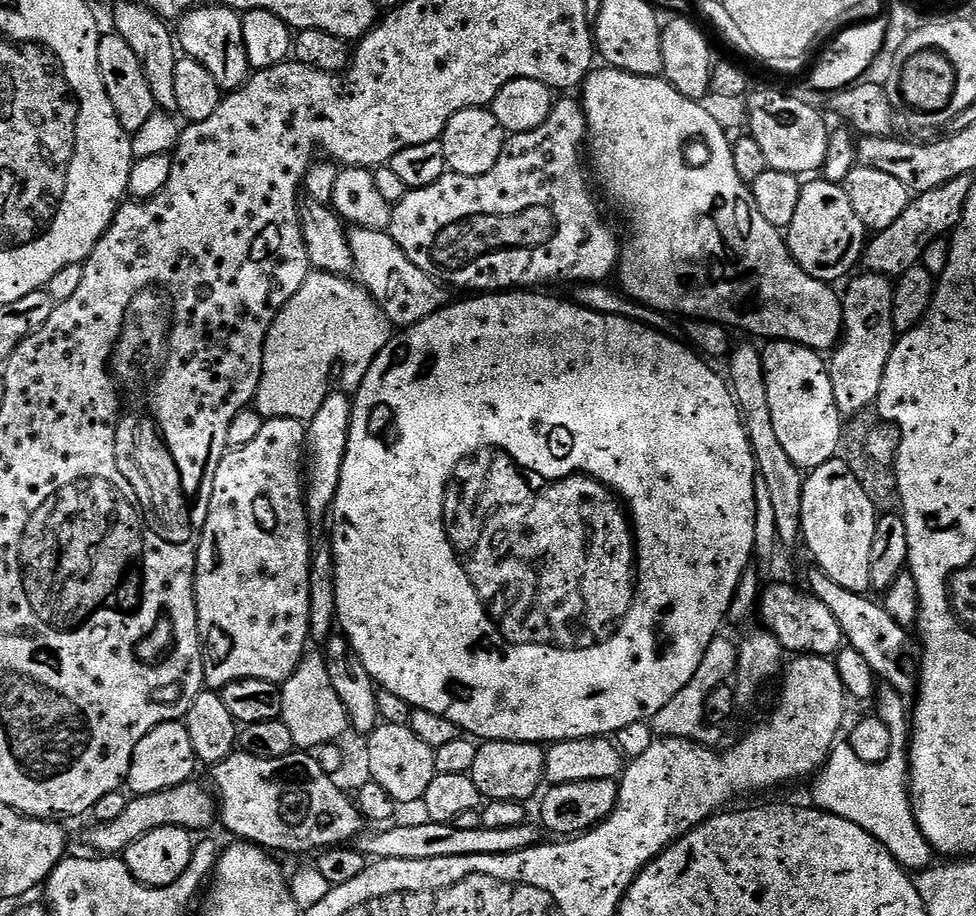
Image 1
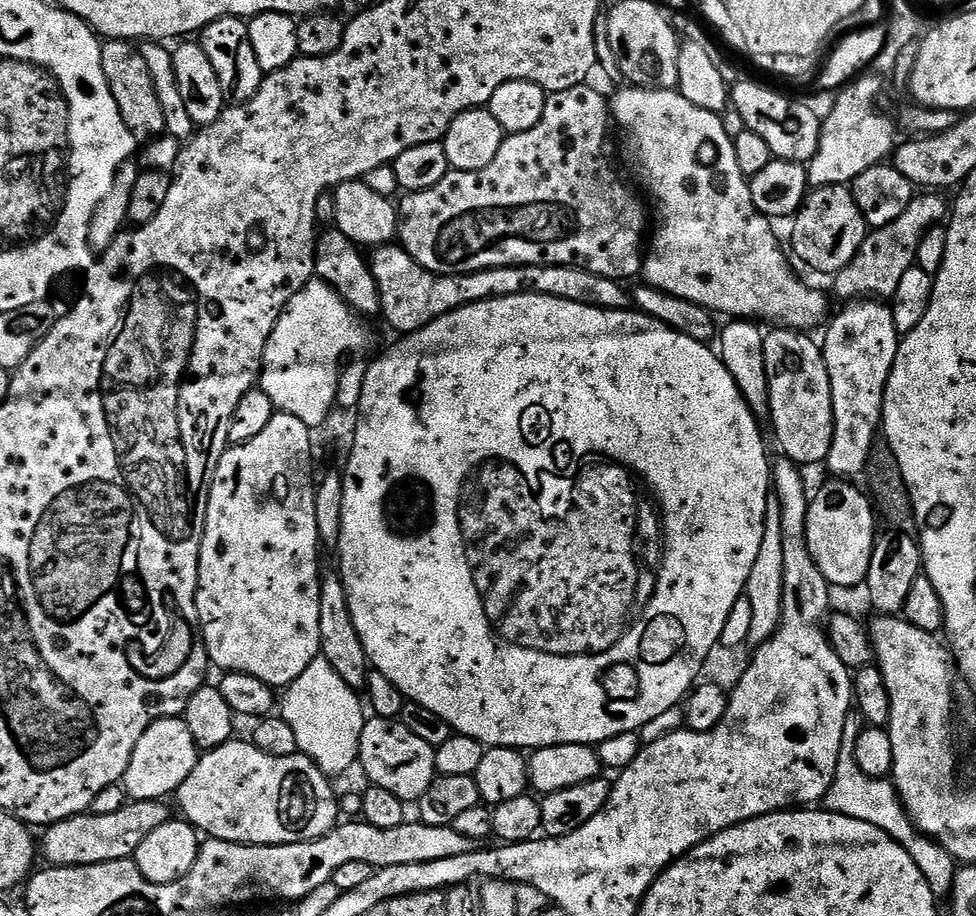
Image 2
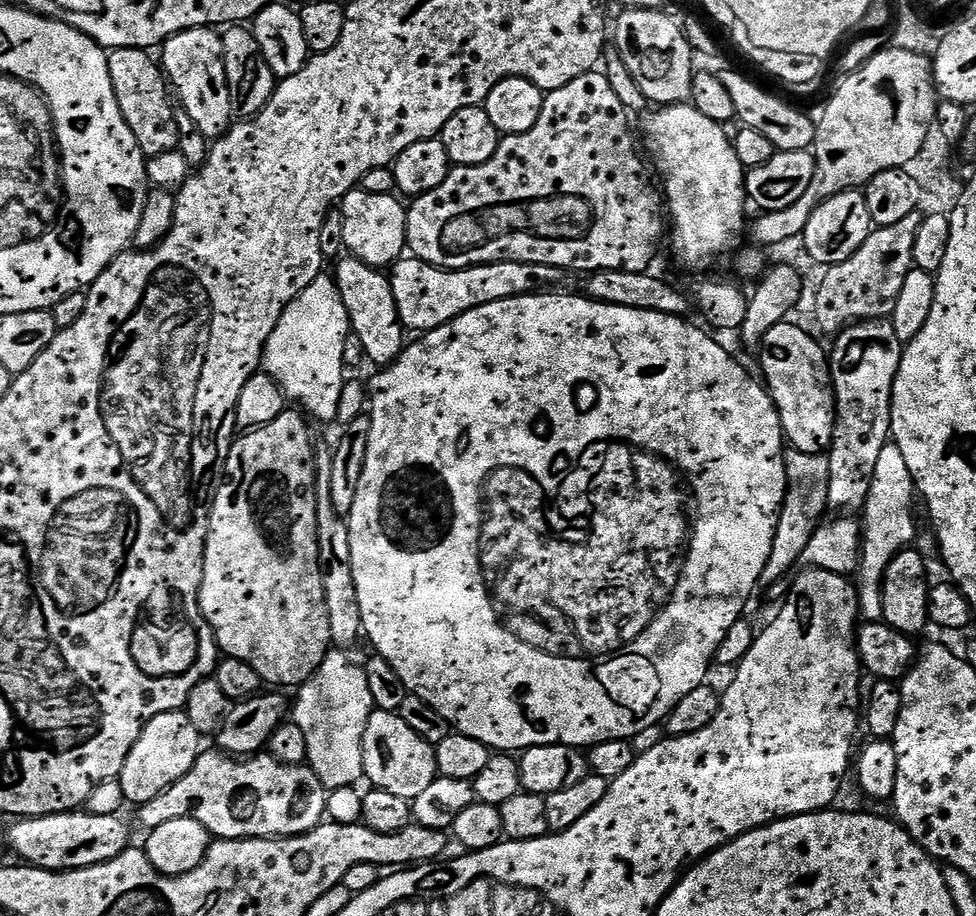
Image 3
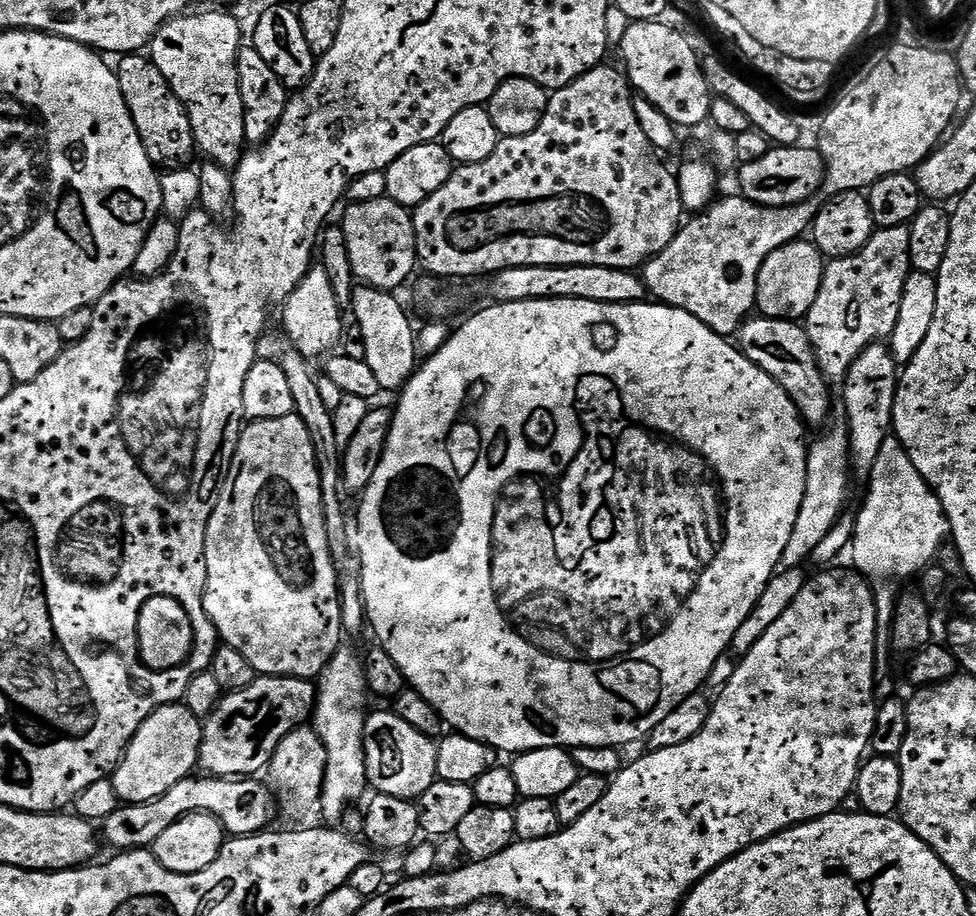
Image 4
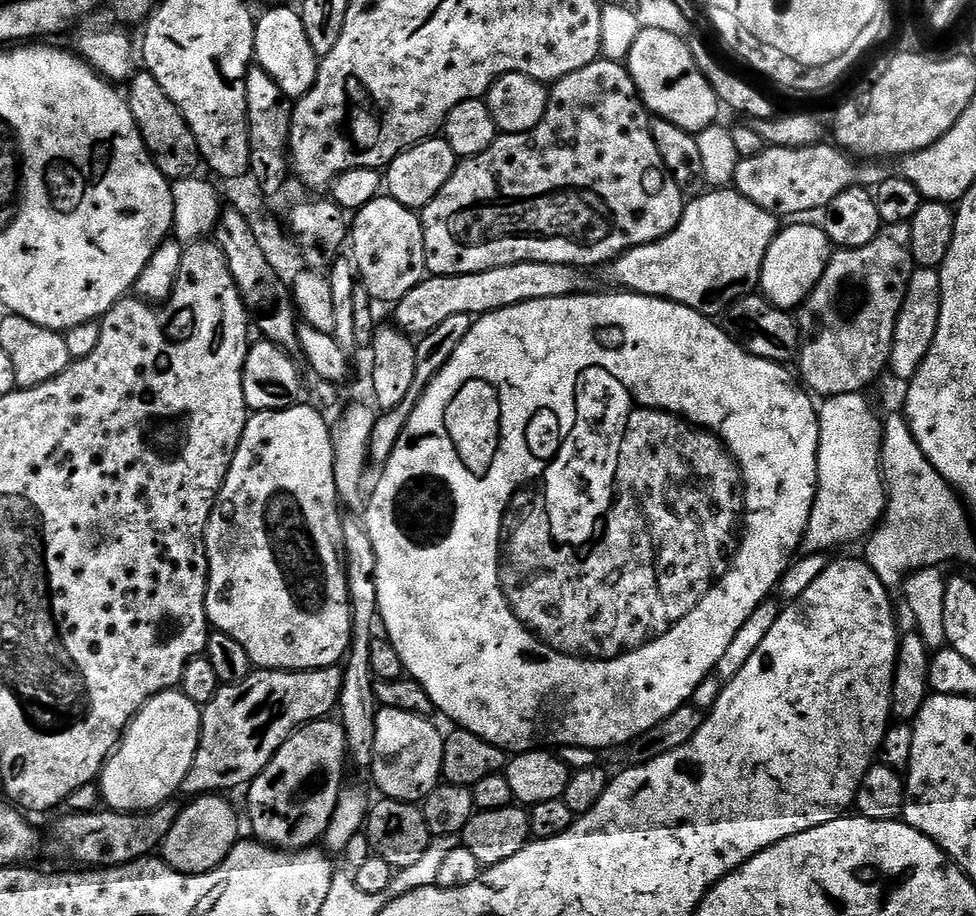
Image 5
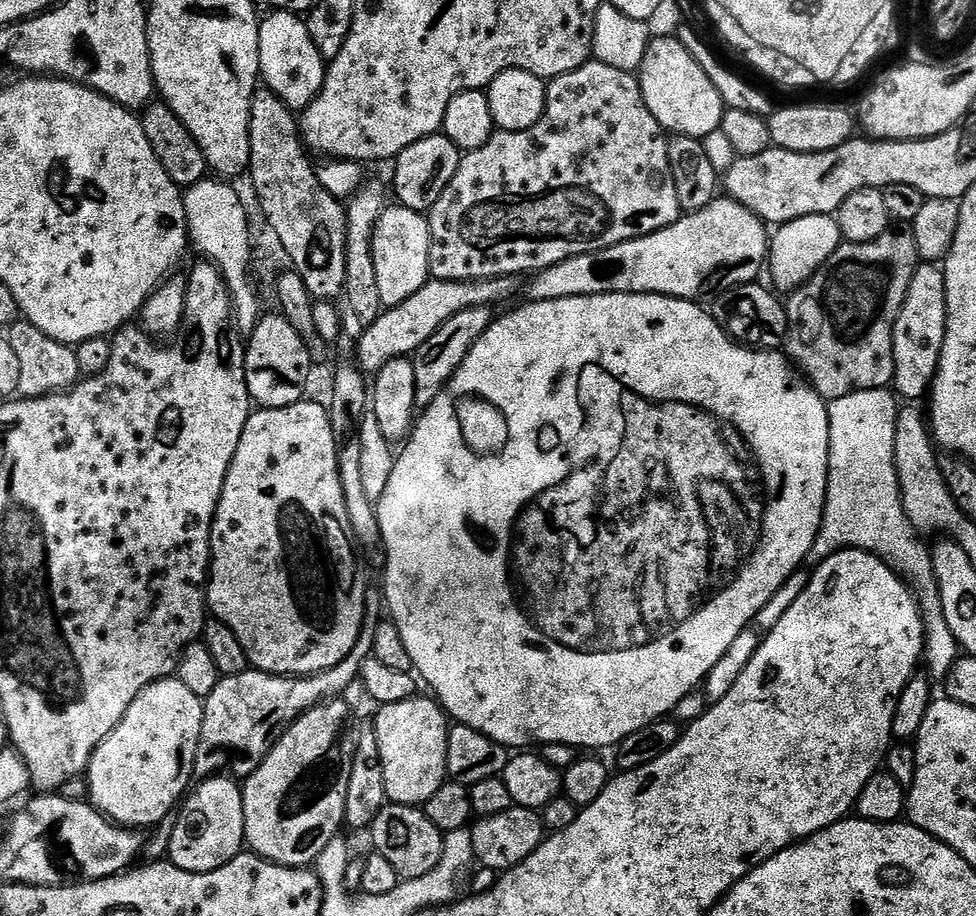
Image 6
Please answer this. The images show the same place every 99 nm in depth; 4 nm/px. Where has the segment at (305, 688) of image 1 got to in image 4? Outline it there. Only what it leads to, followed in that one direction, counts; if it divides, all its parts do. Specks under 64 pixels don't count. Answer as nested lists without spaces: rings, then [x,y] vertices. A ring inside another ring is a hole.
[[[342,644],[336,649],[330,662],[321,672],[317,681],[316,705],[312,715],[312,727],[322,738],[326,748],[326,774],[323,790],[318,801],[322,810],[323,823],[328,826],[339,825],[344,811],[368,790],[368,771],[366,770],[364,732],[367,720],[362,708],[368,699],[364,666],[359,653]]]

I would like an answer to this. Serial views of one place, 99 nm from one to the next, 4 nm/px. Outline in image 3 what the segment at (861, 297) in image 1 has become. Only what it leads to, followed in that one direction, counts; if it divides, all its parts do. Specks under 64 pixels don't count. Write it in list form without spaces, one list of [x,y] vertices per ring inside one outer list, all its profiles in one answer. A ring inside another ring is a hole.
[[[887,319],[863,320],[861,324],[854,324],[850,328],[845,328],[843,332],[835,337],[834,348],[830,350],[829,372],[832,374],[833,392],[836,396],[836,422],[835,436],[827,453],[828,465],[830,466],[830,482],[828,483],[828,502],[831,509],[856,510],[863,509],[866,498],[870,492],[874,470],[882,449],[890,442],[892,428],[892,390],[894,378],[897,377],[898,366],[901,365],[901,354],[903,352],[903,341],[894,334],[894,326]]]

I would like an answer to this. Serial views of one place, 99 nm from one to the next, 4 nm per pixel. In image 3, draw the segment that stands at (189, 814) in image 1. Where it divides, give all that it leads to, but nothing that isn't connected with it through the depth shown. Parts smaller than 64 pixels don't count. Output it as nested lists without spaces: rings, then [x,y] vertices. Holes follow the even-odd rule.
[[[83,810],[71,812],[59,812],[53,816],[34,816],[31,818],[20,818],[8,832],[8,844],[21,856],[25,865],[34,868],[44,868],[48,872],[69,872],[75,868],[89,868],[98,866],[102,862],[110,862],[118,858],[130,846],[128,840],[128,824],[119,815],[95,816]]]

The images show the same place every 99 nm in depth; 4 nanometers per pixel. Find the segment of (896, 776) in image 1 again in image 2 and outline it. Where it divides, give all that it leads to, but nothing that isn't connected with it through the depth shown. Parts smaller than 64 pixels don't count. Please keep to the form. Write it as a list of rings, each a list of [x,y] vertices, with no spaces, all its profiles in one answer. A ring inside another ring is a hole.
[[[838,774],[830,786],[830,790],[824,795],[822,804],[827,811],[834,814],[846,814],[850,818],[858,818],[858,822],[870,822],[870,826],[878,826],[894,842],[898,842],[918,862],[918,870],[930,882],[930,890],[934,890],[937,898],[944,898],[949,895],[954,886],[954,878],[958,871],[958,861],[942,845],[937,844],[930,836],[925,836],[909,818],[900,796],[896,793],[896,785],[891,779],[878,776],[862,776],[851,774],[844,776]]]

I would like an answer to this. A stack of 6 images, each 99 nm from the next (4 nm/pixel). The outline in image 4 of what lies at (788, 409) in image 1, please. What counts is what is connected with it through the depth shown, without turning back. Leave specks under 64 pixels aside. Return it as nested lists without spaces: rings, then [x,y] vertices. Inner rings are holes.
[[[757,315],[740,325],[738,347],[746,354],[746,358],[750,358],[750,362],[762,366],[762,370],[766,370],[766,374],[770,374],[770,378],[774,378],[774,382],[778,382],[778,386],[782,386],[782,390],[786,390],[786,394],[790,394],[794,406],[800,412],[801,420],[805,425],[812,426],[812,424],[822,423],[832,408],[832,400],[828,397],[830,384],[825,380],[822,370],[818,366],[807,331],[801,325],[799,328],[798,325],[796,320],[774,320],[769,316]]]

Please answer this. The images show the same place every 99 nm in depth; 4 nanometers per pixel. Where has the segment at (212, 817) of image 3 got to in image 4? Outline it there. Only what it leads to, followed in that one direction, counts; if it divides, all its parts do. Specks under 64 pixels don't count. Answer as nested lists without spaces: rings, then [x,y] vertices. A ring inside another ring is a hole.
[[[207,774],[187,776],[178,786],[170,786],[166,794],[154,798],[145,804],[124,804],[110,818],[102,821],[102,836],[105,841],[116,847],[116,850],[134,848],[151,849],[152,843],[181,816],[191,812],[208,812],[223,826],[225,833],[232,836],[253,836],[269,827],[276,804],[272,801],[273,789],[267,783],[259,784],[256,778],[221,778]],[[104,828],[104,832],[103,832]],[[105,836],[105,837],[104,837]]]

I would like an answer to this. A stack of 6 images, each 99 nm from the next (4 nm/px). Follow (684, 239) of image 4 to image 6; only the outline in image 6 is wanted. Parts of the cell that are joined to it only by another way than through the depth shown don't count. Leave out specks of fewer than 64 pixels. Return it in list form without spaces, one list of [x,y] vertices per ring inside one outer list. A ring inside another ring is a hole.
[[[715,198],[697,212],[681,215],[670,226],[633,240],[624,240],[597,252],[578,254],[554,266],[535,273],[528,284],[529,301],[557,300],[575,296],[597,296],[603,292],[633,292],[634,294],[676,296],[680,300],[699,301],[700,296],[728,292],[740,284],[750,284],[761,279],[760,271],[766,268],[770,232],[764,221],[731,198]]]

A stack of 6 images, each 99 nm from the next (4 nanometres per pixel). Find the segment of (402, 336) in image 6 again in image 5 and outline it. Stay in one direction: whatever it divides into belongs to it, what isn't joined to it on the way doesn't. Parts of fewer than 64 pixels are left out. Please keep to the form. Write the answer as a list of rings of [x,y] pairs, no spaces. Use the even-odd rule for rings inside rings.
[[[518,262],[514,266],[498,266],[494,270],[457,276],[429,275],[421,284],[414,286],[410,294],[406,294],[395,304],[394,324],[401,332],[419,338],[454,314],[479,318],[488,312],[518,306],[522,302],[587,293],[588,280],[584,275],[585,273],[574,264],[550,262]]]

